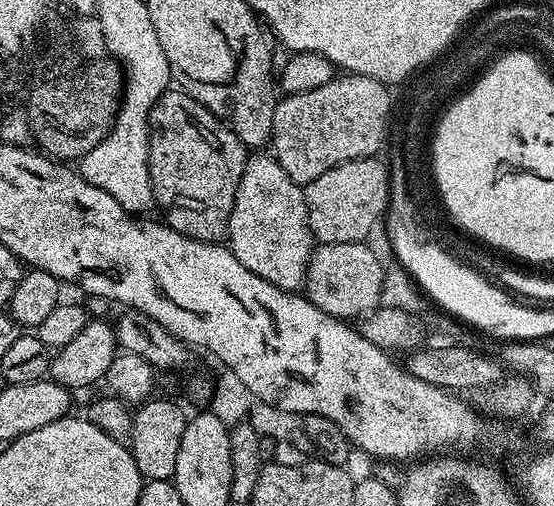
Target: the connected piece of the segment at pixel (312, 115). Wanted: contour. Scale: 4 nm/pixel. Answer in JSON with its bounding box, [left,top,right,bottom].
[270,75,393,187]

